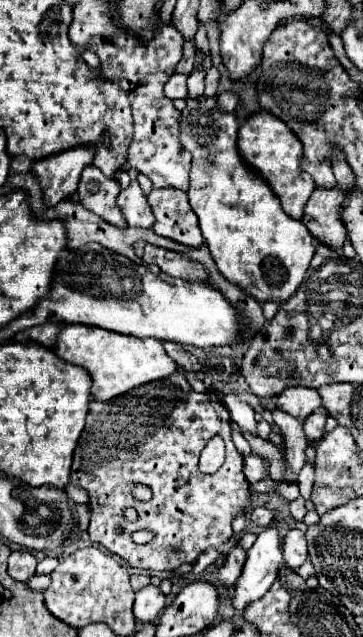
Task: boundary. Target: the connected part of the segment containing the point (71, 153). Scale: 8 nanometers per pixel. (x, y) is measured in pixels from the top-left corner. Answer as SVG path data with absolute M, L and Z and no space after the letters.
M77 146L53 158L41 158L33 164L33 172L39 176L47 204L55 206L67 196L77 192L77 184L85 166L93 164L95 146Z

